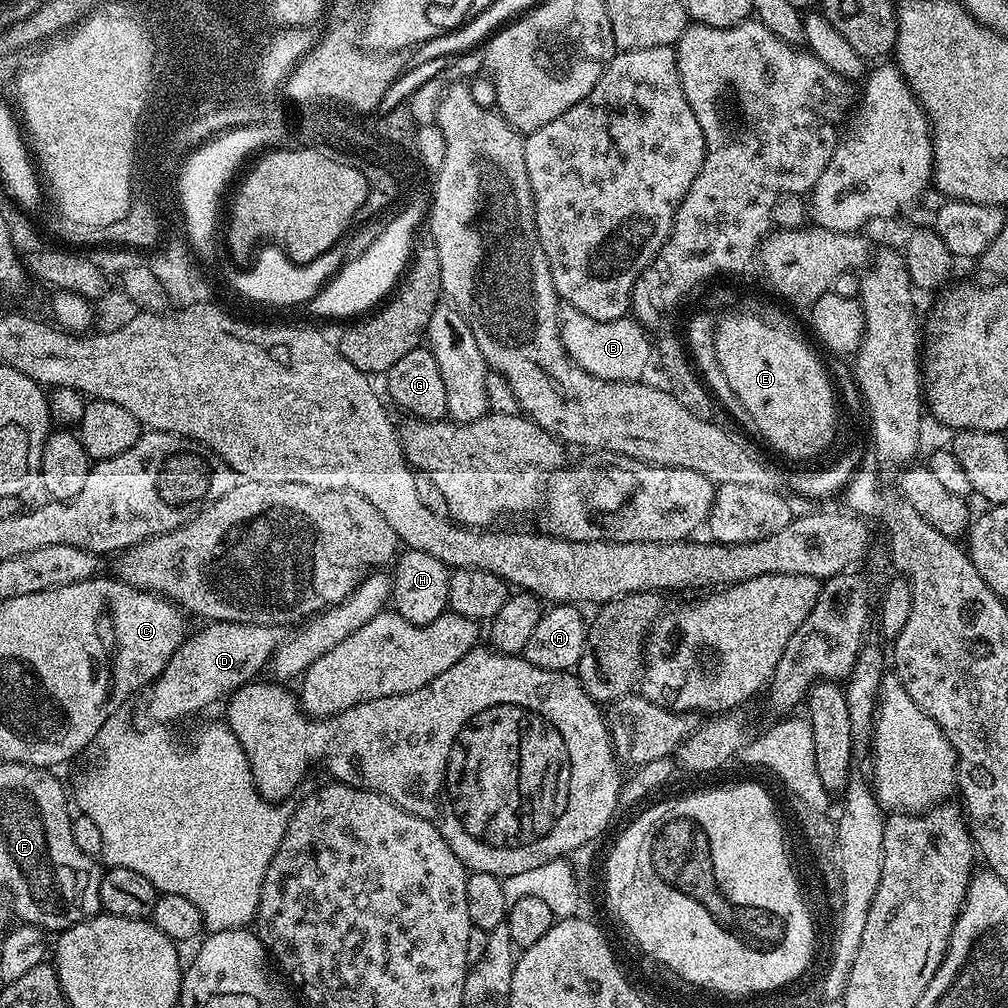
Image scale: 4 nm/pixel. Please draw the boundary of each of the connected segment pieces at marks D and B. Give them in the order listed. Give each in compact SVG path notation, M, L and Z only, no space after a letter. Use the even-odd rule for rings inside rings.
M217 620L203 625L201 632L187 637L166 662L162 674L151 685L148 696L148 716L164 726L167 720L180 720L191 712L200 712L215 700L223 701L237 688L257 679L260 671L269 667L282 639L281 629L271 624L247 624Z
M566 304L561 307L560 327L563 344L572 359L592 376L608 381L639 381L649 362L650 344L647 332L635 319L624 317L610 323L598 322L582 314L576 307Z

